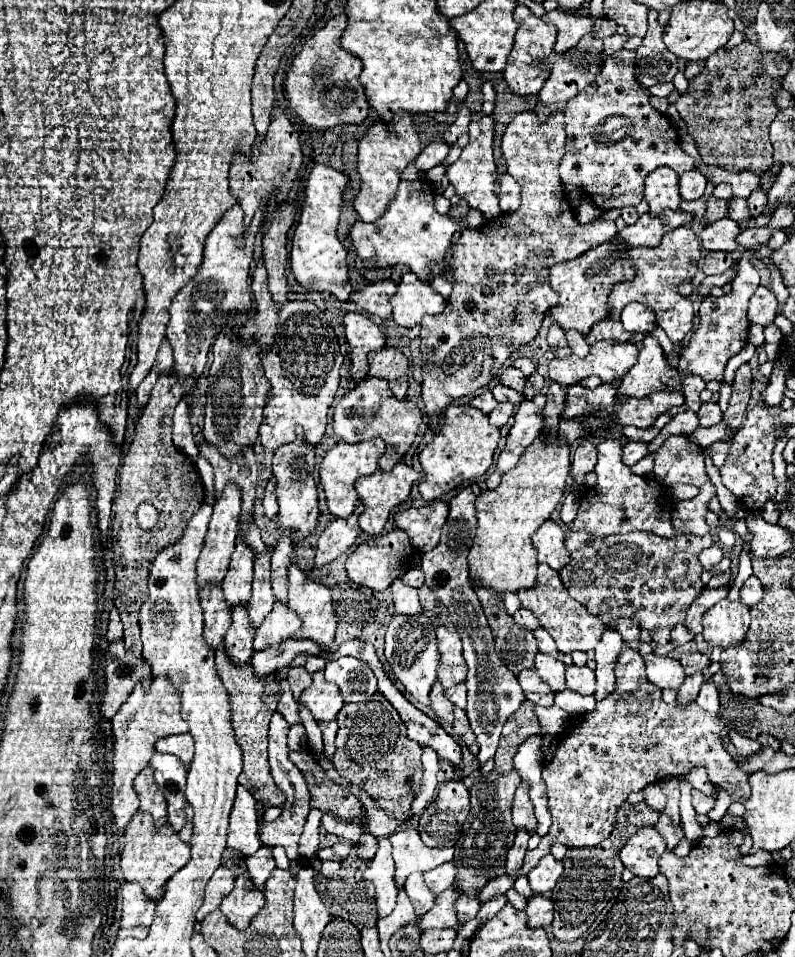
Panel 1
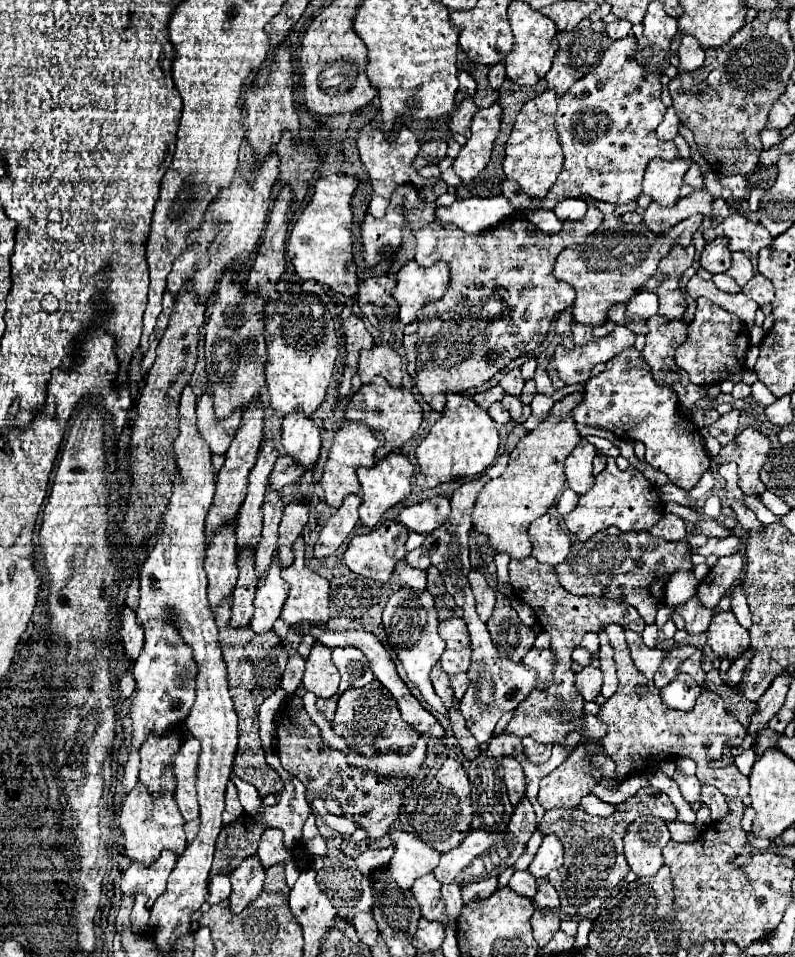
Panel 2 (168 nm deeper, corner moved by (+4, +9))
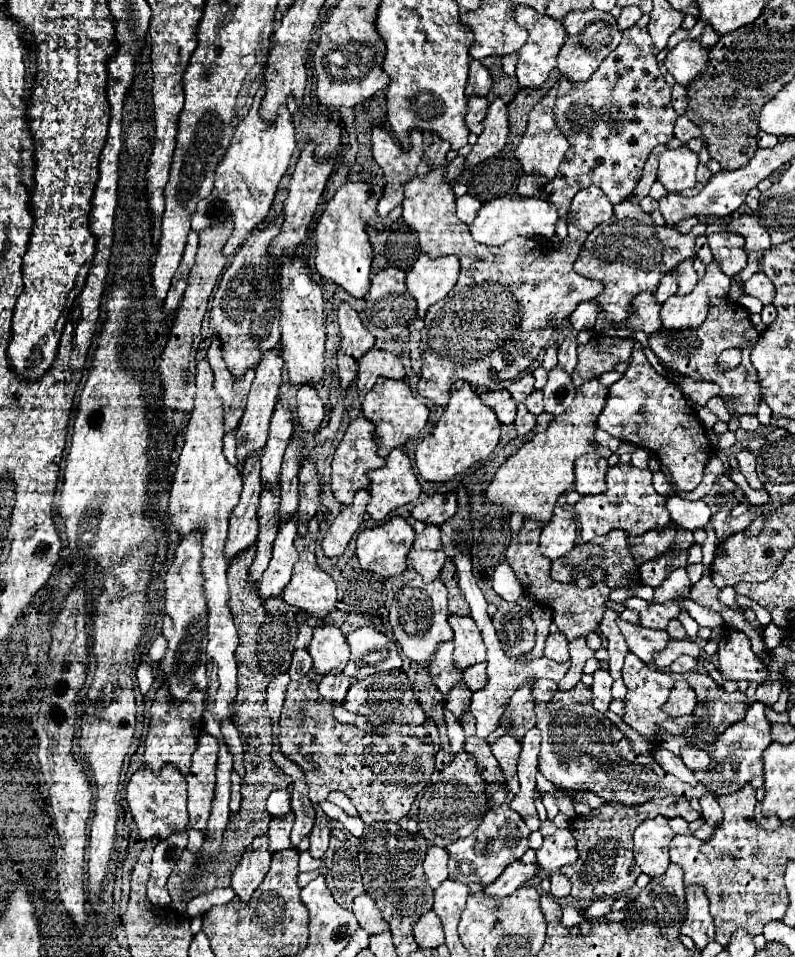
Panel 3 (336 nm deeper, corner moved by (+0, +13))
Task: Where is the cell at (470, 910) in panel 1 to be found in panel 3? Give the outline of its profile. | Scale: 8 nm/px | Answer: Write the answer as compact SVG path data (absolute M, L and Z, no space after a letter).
M514 861L512 865L508 865L508 869L504 869L504 873L492 885L486 885L484 891L492 897L508 897L526 881L530 881L538 873L538 869L540 869L538 865Z

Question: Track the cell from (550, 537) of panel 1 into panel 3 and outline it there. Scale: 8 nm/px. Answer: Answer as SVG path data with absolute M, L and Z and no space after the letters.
M556 507L552 519L540 535L540 553L548 559L558 559L572 551L576 539L576 519L570 509Z

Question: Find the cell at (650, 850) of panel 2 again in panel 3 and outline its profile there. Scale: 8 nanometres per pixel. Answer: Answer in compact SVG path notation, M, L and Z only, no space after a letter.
M654 817L650 821L640 823L634 831L634 859L642 873L650 877L658 877L670 865L668 845L674 833L668 825L666 817Z

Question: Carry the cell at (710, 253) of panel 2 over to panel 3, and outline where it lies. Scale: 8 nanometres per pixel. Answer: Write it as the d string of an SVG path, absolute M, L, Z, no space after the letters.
M720 247L714 251L714 259L720 263L722 271L728 273L740 273L746 267L748 253L744 249L730 249L730 247Z

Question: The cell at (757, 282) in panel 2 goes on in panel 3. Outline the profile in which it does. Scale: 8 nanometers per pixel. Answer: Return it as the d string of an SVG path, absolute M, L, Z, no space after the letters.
M756 273L752 275L746 283L744 283L744 289L748 295L760 299L764 305L772 303L772 297L774 297L774 289L772 289L772 281L768 281L768 277L764 273Z

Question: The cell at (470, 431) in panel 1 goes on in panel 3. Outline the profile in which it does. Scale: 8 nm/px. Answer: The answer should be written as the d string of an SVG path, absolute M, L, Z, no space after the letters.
M456 381L450 389L450 401L434 427L434 431L416 447L416 467L426 481L444 483L454 475L466 471L474 463L486 459L500 441L500 421L496 413L486 407L466 381Z

